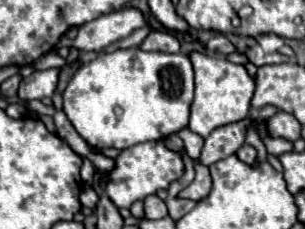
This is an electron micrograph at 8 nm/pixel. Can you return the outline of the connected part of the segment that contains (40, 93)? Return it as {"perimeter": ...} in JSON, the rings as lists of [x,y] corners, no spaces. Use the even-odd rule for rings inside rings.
{"perimeter":[[[60,69],[34,71],[30,77],[22,79],[20,89],[18,89],[18,97],[26,99],[26,101],[50,97],[50,95],[54,95],[54,91],[58,87],[58,77],[60,77]]]}

